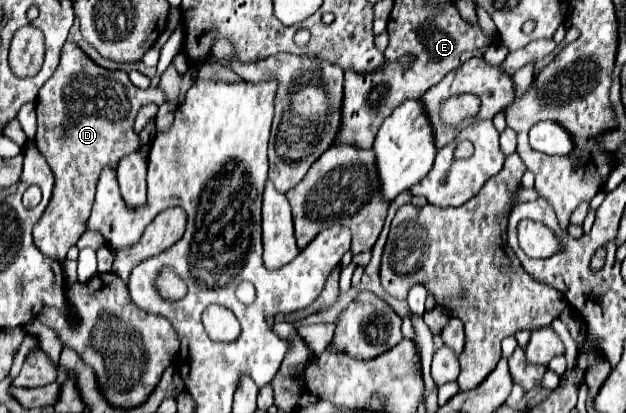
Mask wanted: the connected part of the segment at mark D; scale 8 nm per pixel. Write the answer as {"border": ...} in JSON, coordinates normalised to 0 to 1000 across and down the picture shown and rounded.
{"border":[[[104,102],[97,121],[97,150],[88,169],[88,179],[69,203],[59,232],[59,329],[56,354],[72,378],[75,397],[85,412],[88,426],[88,455],[85,475],[78,484],[78,499],[72,504],[65,533],[53,547],[53,591],[75,620],[88,625],[91,634],[101,634],[107,620],[107,605],[123,591],[129,567],[139,557],[139,533],[145,518],[149,479],[152,479],[152,450],[158,436],[158,421],[168,402],[187,402],[187,392],[225,358],[222,324],[212,315],[216,281],[225,257],[248,252],[257,257],[264,247],[264,223],[254,208],[238,208],[235,218],[219,218],[206,199],[206,184],[193,169],[177,174],[161,160],[155,160],[123,107]]]}

